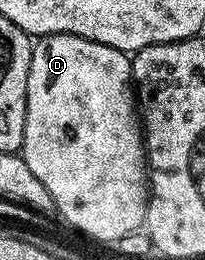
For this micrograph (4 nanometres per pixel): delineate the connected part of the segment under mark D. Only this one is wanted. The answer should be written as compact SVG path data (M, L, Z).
M50 33L48 37L38 38L31 50L31 62L29 63L27 114L25 115L25 131L23 132L21 156L29 167L29 171L33 171L33 175L37 175L37 179L41 179L41 183L45 183L45 191L49 191L57 213L60 213L73 228L80 229L85 236L92 237L95 241L114 243L123 236L140 232L147 220L149 166L145 152L141 114L137 108L137 94L131 80L131 63L128 54L121 52L120 49L114 49L108 45L102 45L96 41L78 37L72 33Z

